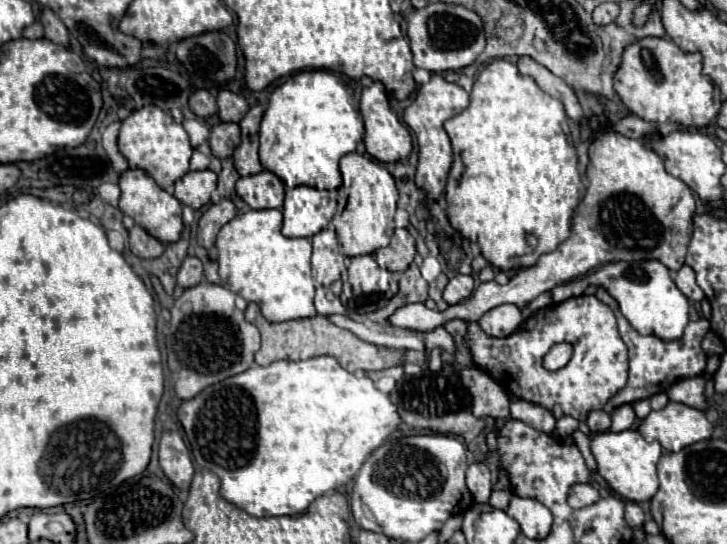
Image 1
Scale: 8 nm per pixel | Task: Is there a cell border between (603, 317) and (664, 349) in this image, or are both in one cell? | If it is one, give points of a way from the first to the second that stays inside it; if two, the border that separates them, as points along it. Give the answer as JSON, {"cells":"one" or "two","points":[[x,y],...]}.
{"cells":"two","points":[[595,295],[600,302],[607,304],[614,311],[620,336],[628,349],[629,356],[628,383],[604,408]]}

